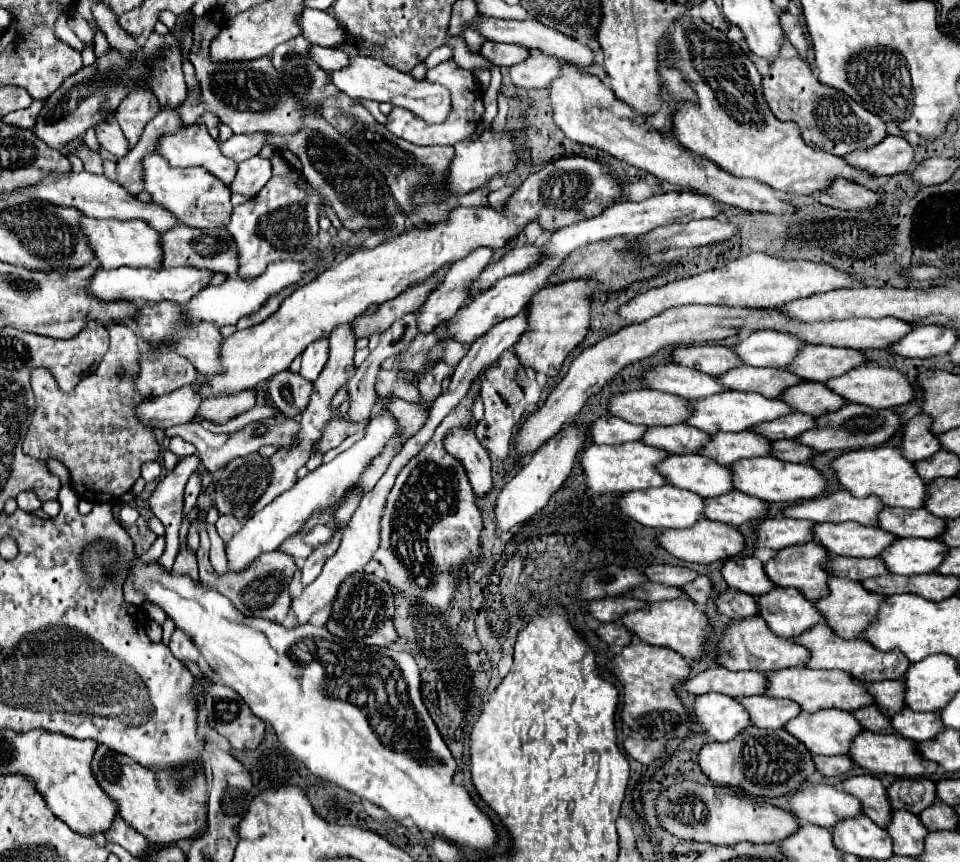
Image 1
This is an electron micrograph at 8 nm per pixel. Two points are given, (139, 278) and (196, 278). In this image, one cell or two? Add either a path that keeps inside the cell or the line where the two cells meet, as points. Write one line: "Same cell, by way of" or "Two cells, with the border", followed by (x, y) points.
Same cell, by way of (159, 285)

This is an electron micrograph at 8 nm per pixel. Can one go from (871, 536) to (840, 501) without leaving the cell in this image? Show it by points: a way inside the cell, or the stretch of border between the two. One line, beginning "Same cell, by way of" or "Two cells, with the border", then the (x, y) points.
Two cells, with the border (815, 524), (825, 522), (838, 524), (846, 521), (853, 521), (856, 523), (860, 523), (860, 525), (877, 526)

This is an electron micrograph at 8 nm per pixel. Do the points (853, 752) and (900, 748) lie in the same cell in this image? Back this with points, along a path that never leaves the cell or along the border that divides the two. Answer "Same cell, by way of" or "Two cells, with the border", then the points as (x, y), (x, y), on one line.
Same cell, by way of (879, 749)

